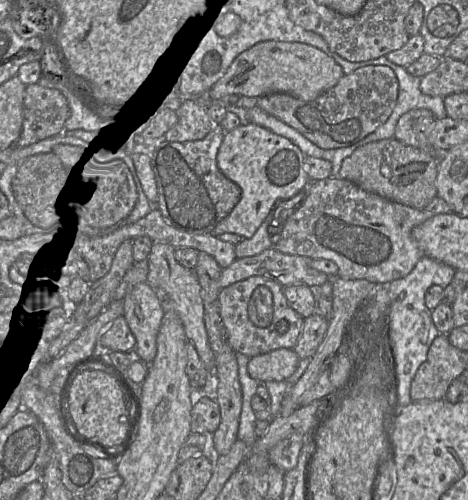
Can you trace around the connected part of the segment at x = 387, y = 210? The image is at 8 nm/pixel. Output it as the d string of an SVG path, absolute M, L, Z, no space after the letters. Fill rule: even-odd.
M340 177L310 181L306 196L296 211L279 226L269 225L272 249L311 259L327 259L338 266L338 276L344 279L366 279L373 283L391 282L407 276L424 256L412 236L415 227L432 214L368 192Z

